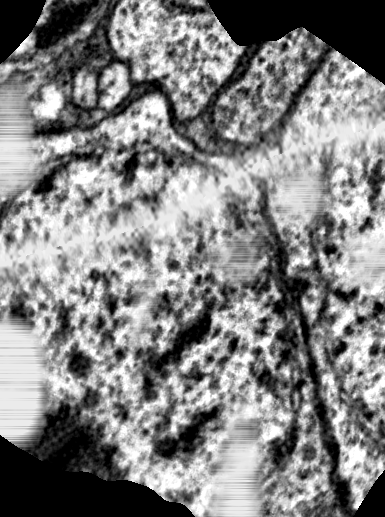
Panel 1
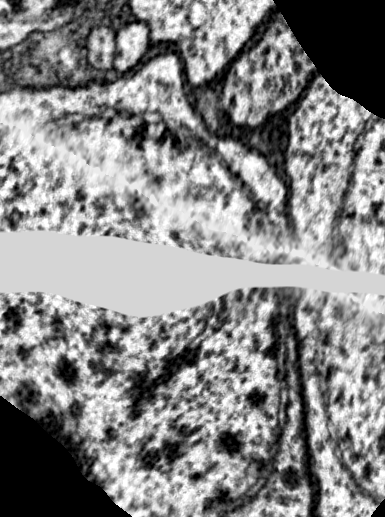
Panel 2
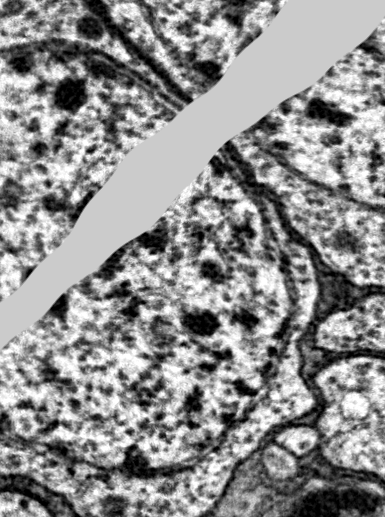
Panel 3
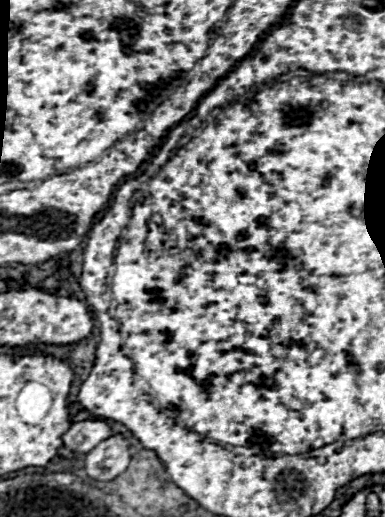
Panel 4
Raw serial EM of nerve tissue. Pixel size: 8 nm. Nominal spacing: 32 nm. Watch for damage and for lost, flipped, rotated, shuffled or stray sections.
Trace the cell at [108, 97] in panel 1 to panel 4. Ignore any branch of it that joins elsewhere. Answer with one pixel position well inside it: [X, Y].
[81, 436]

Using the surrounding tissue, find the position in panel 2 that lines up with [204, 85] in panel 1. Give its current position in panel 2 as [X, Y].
[220, 50]

